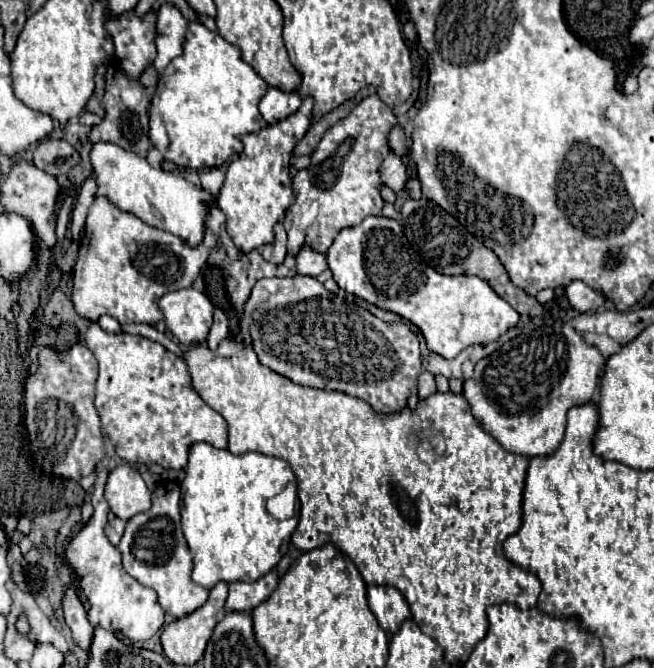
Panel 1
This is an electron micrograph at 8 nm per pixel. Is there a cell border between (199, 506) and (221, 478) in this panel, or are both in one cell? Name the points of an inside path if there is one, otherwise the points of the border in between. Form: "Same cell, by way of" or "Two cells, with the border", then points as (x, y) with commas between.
Same cell, by way of (197, 505)

